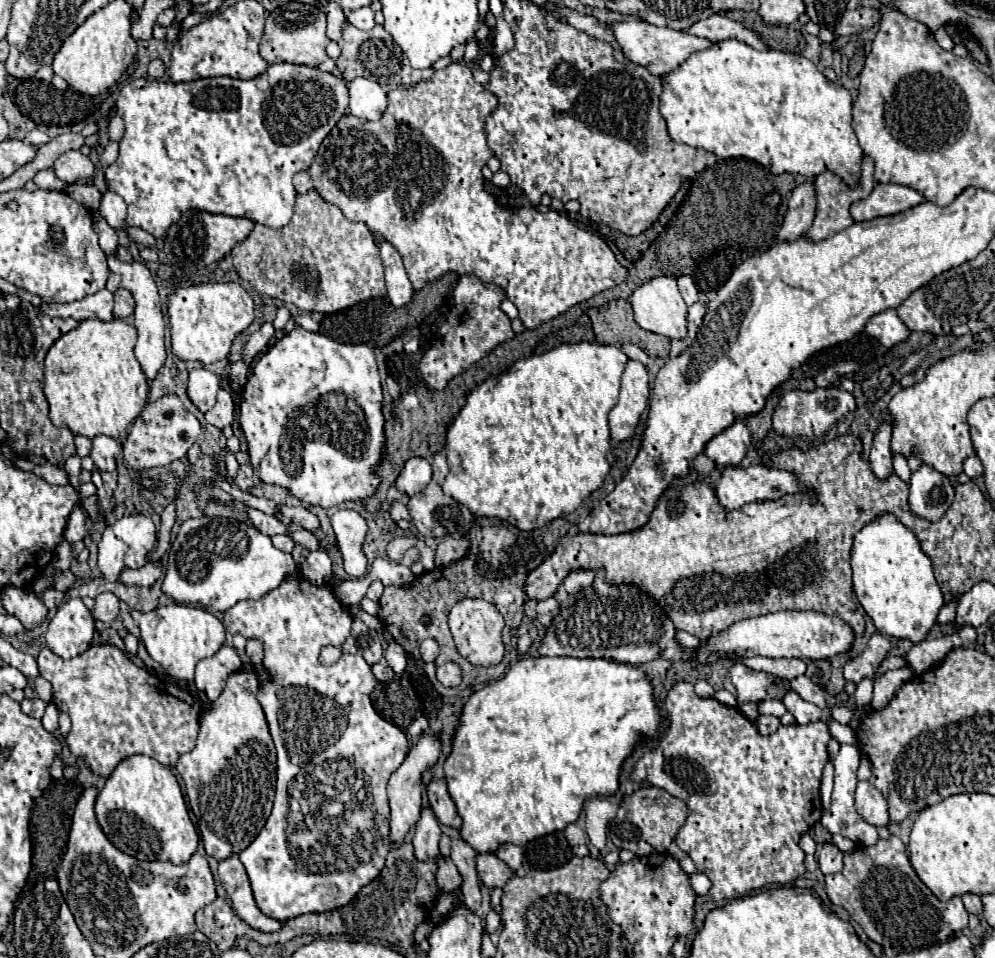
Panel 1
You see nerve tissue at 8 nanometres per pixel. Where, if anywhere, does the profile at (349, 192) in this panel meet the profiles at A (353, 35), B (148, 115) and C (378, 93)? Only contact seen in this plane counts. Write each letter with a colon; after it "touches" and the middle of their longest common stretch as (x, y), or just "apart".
A: touches (414, 83)
B: touches (323, 140)
C: touches (371, 120)

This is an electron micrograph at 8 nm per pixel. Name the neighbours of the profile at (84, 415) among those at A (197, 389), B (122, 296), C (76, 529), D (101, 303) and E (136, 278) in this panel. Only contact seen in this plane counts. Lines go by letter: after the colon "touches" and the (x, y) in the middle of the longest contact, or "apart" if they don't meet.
A: apart
B: touches (123, 319)
C: apart
D: touches (98, 319)
E: touches (134, 352)

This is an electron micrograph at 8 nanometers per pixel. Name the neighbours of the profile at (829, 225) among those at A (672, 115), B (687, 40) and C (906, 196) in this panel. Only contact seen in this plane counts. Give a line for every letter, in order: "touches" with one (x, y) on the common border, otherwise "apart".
A: touches (840, 178)
B: apart
C: touches (859, 200)

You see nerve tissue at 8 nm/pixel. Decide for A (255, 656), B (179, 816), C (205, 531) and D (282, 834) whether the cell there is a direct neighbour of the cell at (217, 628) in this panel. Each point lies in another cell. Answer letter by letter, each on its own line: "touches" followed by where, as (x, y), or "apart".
A: apart
B: apart
C: touches (194, 605)
D: touches (224, 627)

